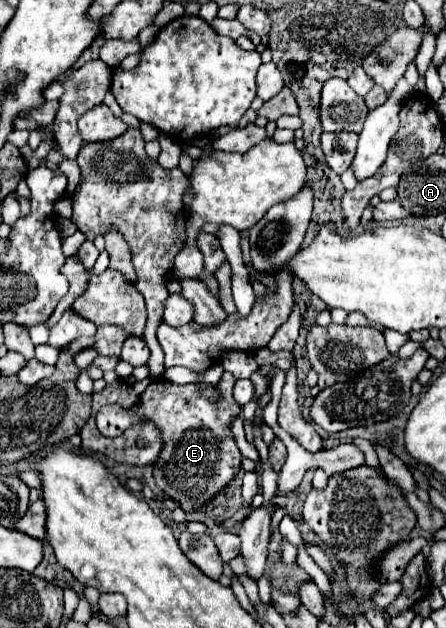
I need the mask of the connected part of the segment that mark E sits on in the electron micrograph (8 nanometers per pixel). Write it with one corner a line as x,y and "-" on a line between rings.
223,373
217,383
223,391
223,401
219,405
203,399
197,385
175,385
167,379
151,381
139,397
139,423
155,423
163,439
161,453
153,463
155,483
187,515
207,505
237,477
241,469
241,453
229,431
229,419
241,411
241,405
233,399
233,385
235,377

